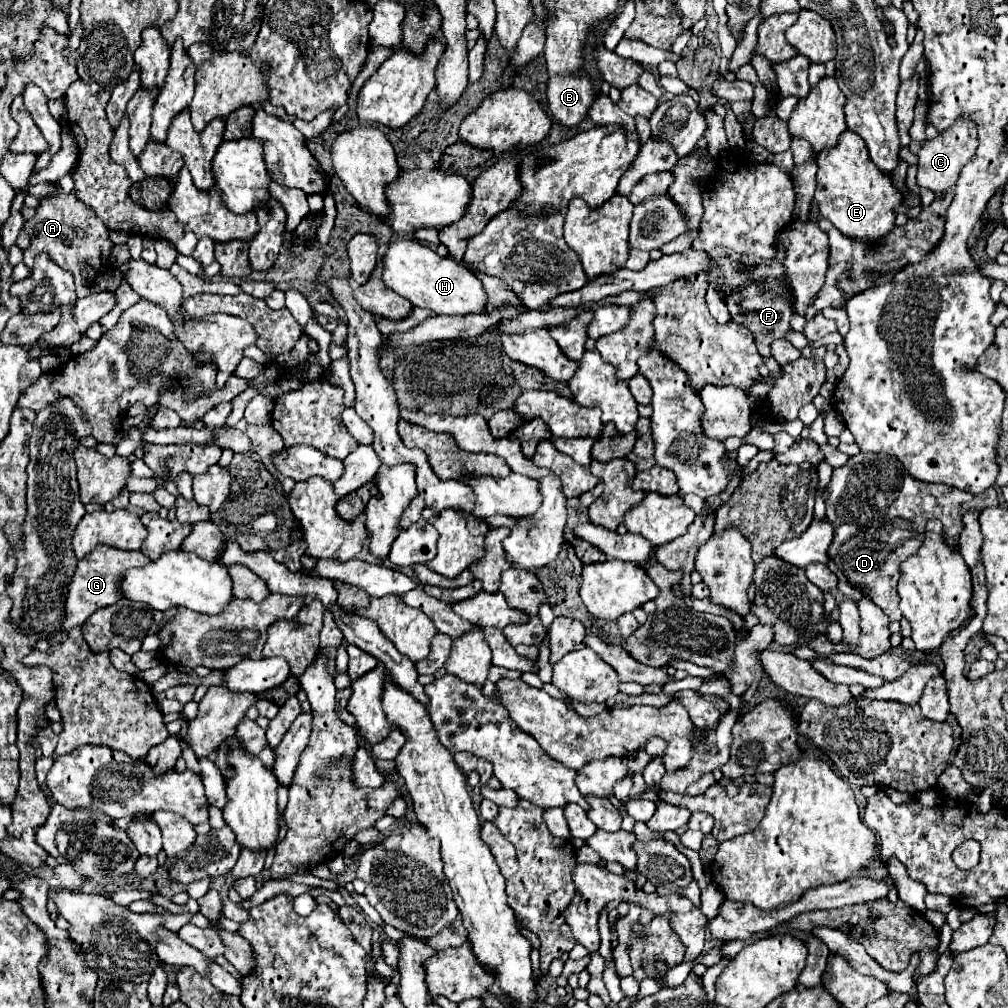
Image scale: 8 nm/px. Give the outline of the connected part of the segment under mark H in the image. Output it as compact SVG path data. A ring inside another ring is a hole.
M397 240L389 246L387 254L383 256L383 262L385 262L383 282L397 294L405 296L417 308L427 308L433 314L447 316L485 312L487 294L481 286L481 280L475 276L473 270L455 262L453 258L447 256L443 258L437 252L413 240Z

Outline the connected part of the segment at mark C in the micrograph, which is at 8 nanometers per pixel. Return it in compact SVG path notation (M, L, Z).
M969 118L957 120L957 124L953 124L949 130L939 134L935 140L927 140L923 144L921 152L917 154L917 158L919 158L919 162L917 162L917 168L919 168L917 186L935 192L935 196L941 198L941 194L945 194L945 190L955 186L965 162L969 162L969 158L973 158L975 148L977 148L975 122L969 120Z

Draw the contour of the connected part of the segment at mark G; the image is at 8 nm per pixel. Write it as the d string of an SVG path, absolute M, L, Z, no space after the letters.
M97 546L89 558L83 558L77 564L73 582L69 584L69 594L67 594L67 602L65 602L65 622L63 628L67 632L71 632L73 628L83 626L85 620L89 620L89 616L99 610L105 608L109 604L115 604L117 600L121 600L121 590L117 590L117 582L121 580L121 574L125 574L125 570L133 568L133 566L145 566L151 560L145 558L145 554L141 552L125 552L125 550L117 550L111 546Z

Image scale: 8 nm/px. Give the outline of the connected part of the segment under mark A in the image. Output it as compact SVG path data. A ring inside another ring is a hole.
M55 184L55 194L49 198L43 198L37 206L37 214L25 222L23 230L29 236L29 248L23 250L23 264L31 270L35 256L45 252L49 254L49 258L53 258L53 262L57 262L57 266L61 266L63 270L69 270L75 276L75 286L77 286L77 296L89 296L95 294L95 278L103 272L109 270L111 266L111 250L113 250L113 242L109 238L109 228L93 214L93 210L89 210L85 206L85 202L81 202L77 198L77 192L69 192L65 194L63 188L59 184ZM83 230L83 236L79 236L77 232Z

